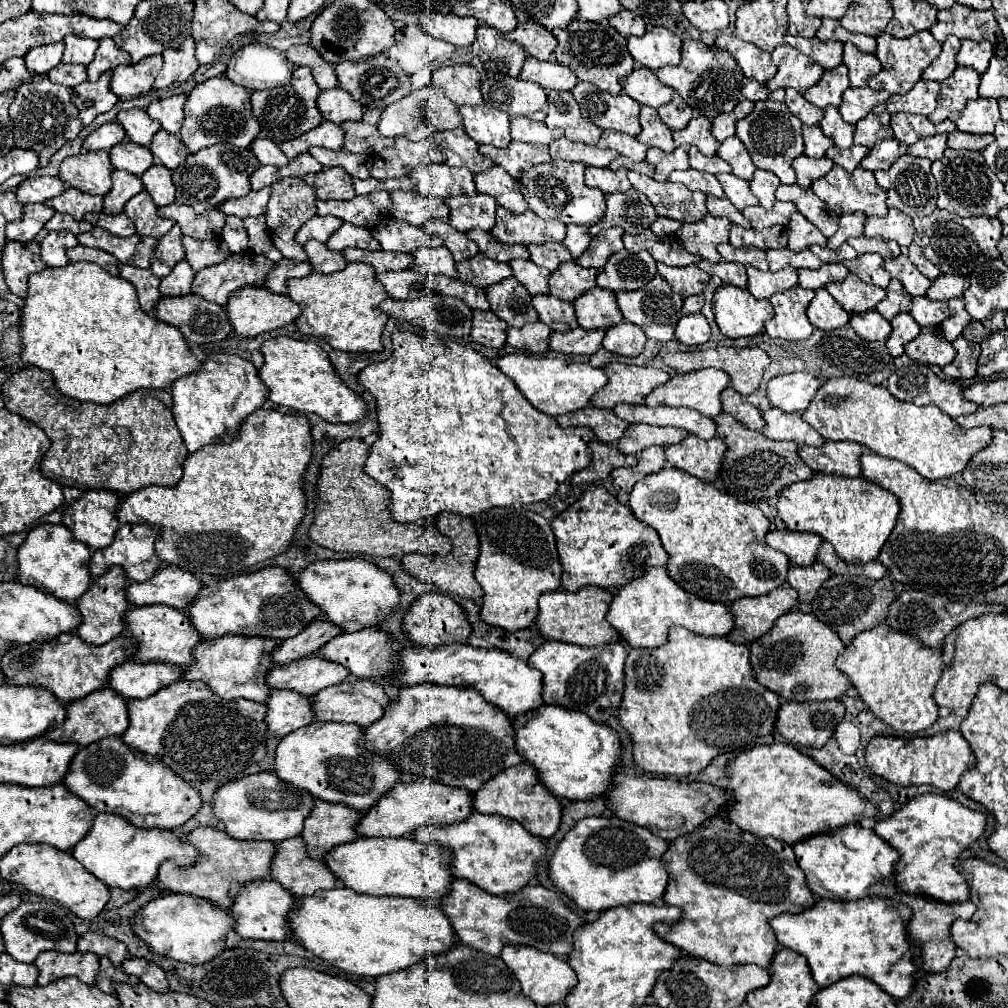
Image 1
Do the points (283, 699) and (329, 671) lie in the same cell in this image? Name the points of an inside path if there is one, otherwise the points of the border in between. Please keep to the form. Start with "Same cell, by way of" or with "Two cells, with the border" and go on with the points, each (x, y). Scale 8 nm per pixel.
Two cells, with the border (273, 689), (295, 690), (296, 692), (299, 692), (304, 696), (309, 696), (312, 699)

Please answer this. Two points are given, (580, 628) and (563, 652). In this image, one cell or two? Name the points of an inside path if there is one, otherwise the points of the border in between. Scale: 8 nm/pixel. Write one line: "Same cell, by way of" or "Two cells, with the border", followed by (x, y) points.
Two cells, with the border (547, 641), (569, 642), (570, 644), (577, 644), (578, 646), (587, 647), (601, 646), (614, 642), (622, 642)

